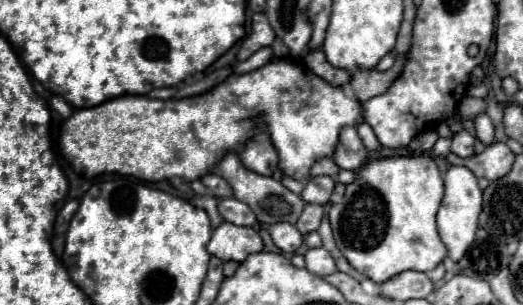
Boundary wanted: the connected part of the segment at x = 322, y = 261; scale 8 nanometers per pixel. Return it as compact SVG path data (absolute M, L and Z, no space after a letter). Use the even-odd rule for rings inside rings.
M323 247L317 249L309 249L305 253L305 261L307 261L307 269L319 277L327 277L331 273L337 271L333 257L329 255L329 251L325 251Z

